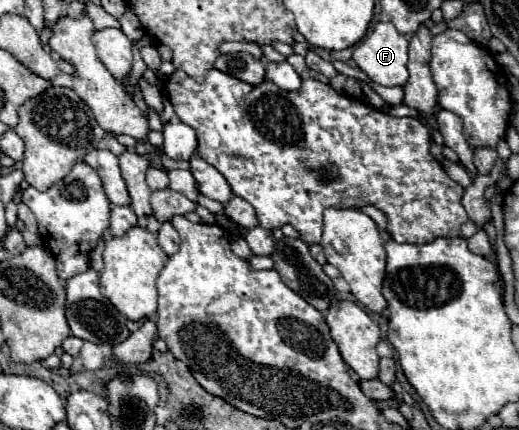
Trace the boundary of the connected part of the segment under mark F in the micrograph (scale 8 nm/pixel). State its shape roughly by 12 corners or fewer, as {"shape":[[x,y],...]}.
{"shape":[[378,22],[354,48],[376,84],[404,86],[408,38]]}

